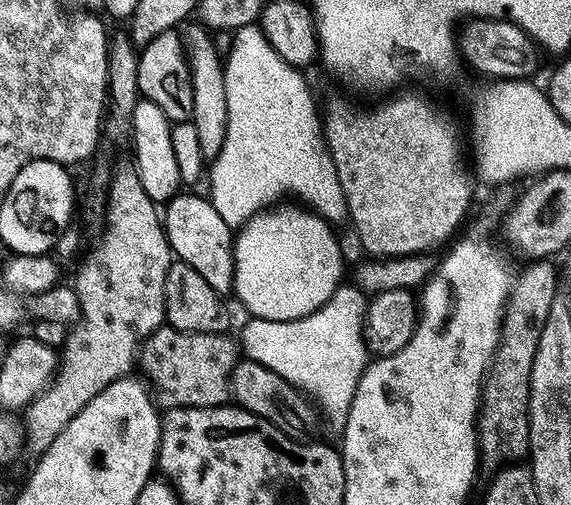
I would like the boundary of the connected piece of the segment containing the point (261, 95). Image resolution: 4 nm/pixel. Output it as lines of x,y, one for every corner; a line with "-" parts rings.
257,25
237,29
233,35
232,48
224,58
226,139
208,170
211,182
208,196
215,210
229,227
238,228
259,211
277,203
280,194
290,192
301,196
301,201
329,224
339,226
342,222
347,223
345,192
341,190
337,167
324,141
320,110
316,108
304,74
279,57

